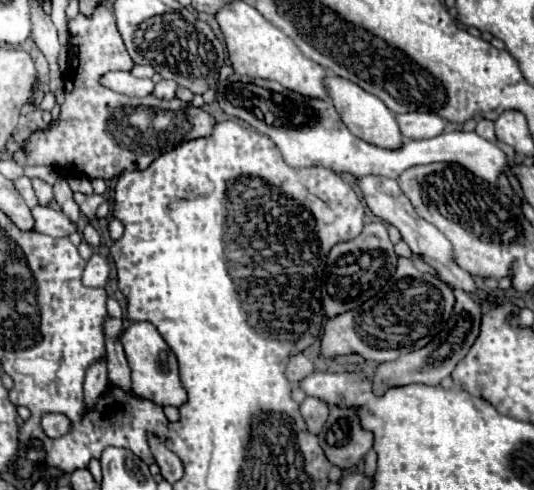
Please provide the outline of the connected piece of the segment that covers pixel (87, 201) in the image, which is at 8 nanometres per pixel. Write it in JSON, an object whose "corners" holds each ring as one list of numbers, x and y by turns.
{"corners":[[75,194,75,202,79,204,79,208,81,208,81,212,91,220,93,216,95,216,95,210,97,210,97,206,101,204,101,196,97,196,97,194,93,194,93,196,83,196,83,194]]}

